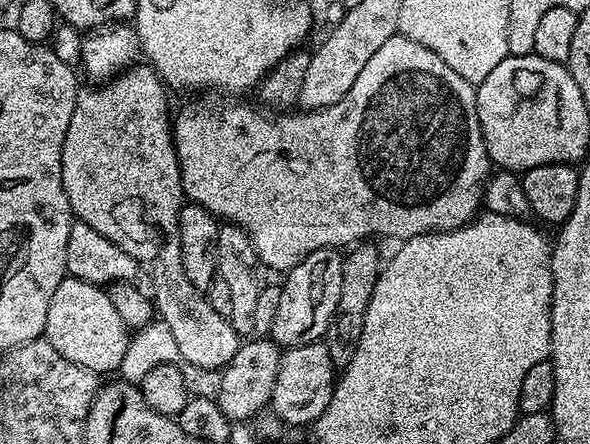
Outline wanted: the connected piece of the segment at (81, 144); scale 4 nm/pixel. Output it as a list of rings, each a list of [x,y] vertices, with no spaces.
[[[137,63],[96,87],[98,89],[89,89],[86,93],[84,90],[78,96],[71,115],[71,127],[67,127],[67,139],[63,139],[61,170],[69,205],[76,220],[95,227],[99,235],[111,239],[115,247],[123,247],[127,255],[141,264],[144,276],[149,276],[153,284],[151,293],[155,298],[156,316],[171,327],[178,358],[195,363],[195,367],[224,370],[235,355],[239,335],[231,323],[215,311],[212,300],[197,289],[191,279],[187,279],[187,271],[183,271],[183,251],[179,247],[179,211],[183,204],[183,190],[177,148],[173,142],[167,86],[152,67]]]

